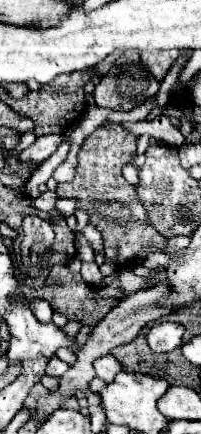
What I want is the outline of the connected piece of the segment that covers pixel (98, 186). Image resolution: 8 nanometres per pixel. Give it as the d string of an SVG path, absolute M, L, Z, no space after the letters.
M106 122L96 128L84 142L78 152L78 168L76 178L70 184L58 184L56 194L60 198L78 198L84 208L90 208L92 202L120 202L128 206L132 212L142 208L142 202L136 196L136 188L130 186L124 176L122 168L134 158L136 152L136 136L126 132L120 122Z

